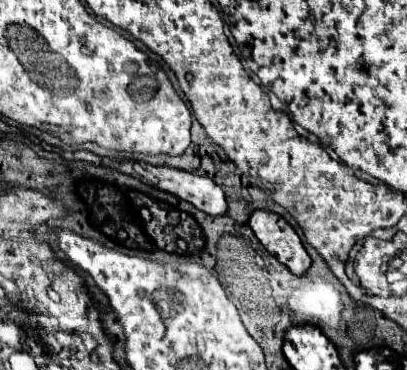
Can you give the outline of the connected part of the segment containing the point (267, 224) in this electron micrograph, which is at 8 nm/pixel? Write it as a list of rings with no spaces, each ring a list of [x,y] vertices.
[[[254,210],[248,224],[260,244],[294,274],[300,276],[310,268],[310,256],[304,250],[296,230],[280,214]]]

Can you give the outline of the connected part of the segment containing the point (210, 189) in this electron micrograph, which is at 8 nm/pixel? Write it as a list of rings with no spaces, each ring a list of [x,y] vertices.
[[[148,166],[158,180],[158,188],[178,198],[194,204],[198,210],[218,216],[226,212],[224,190],[208,176],[198,176],[194,172],[184,172],[172,166]]]

